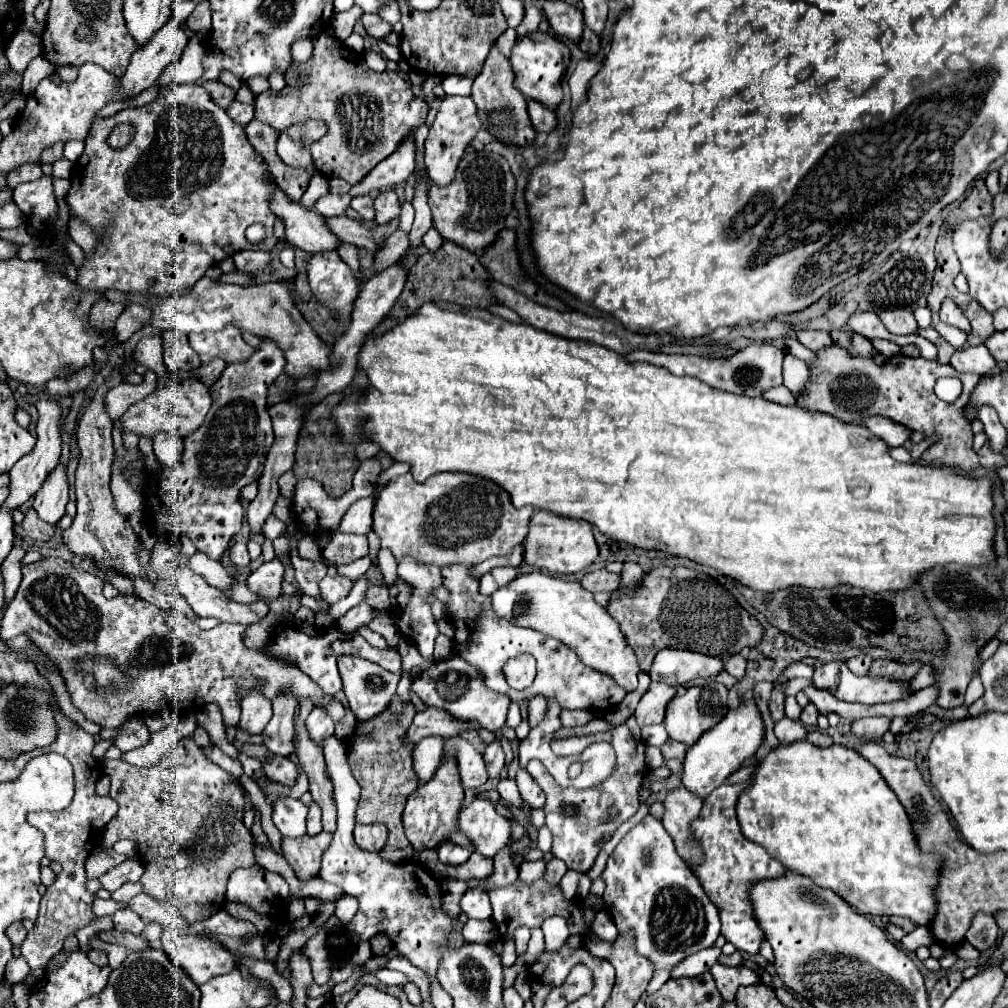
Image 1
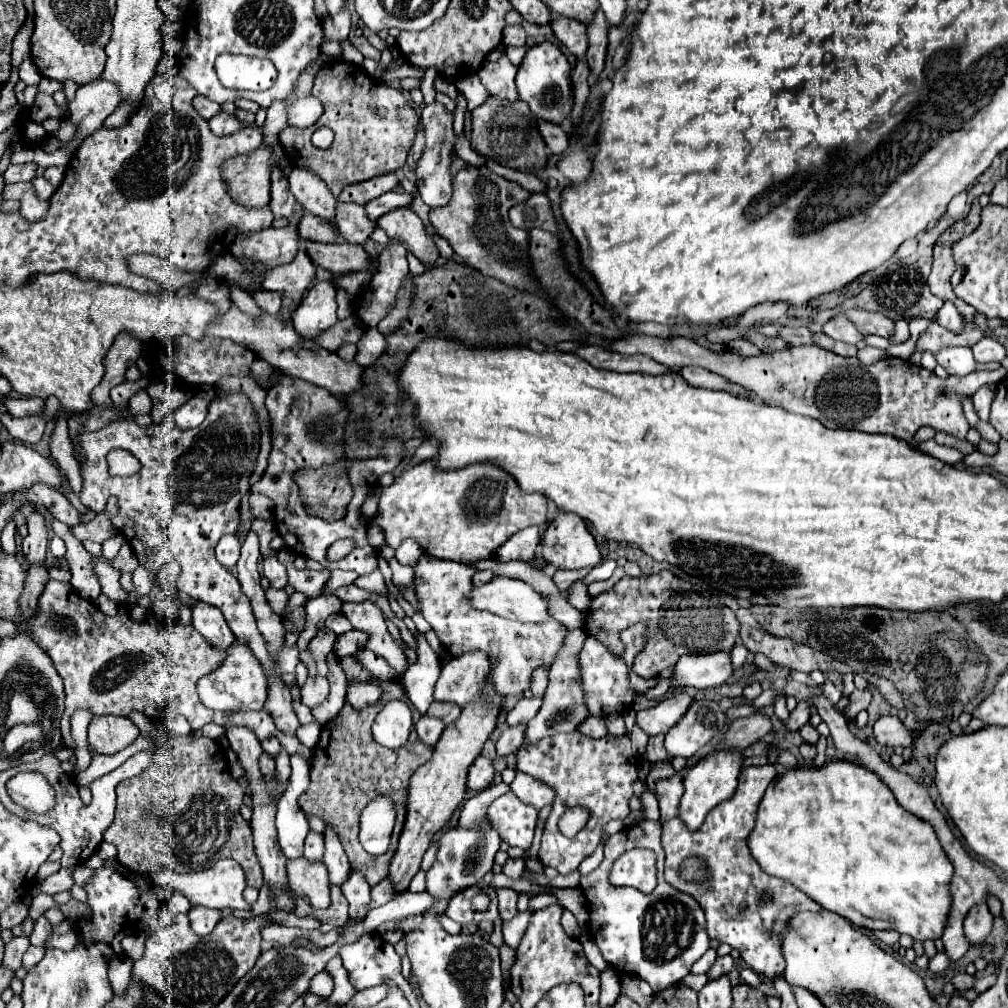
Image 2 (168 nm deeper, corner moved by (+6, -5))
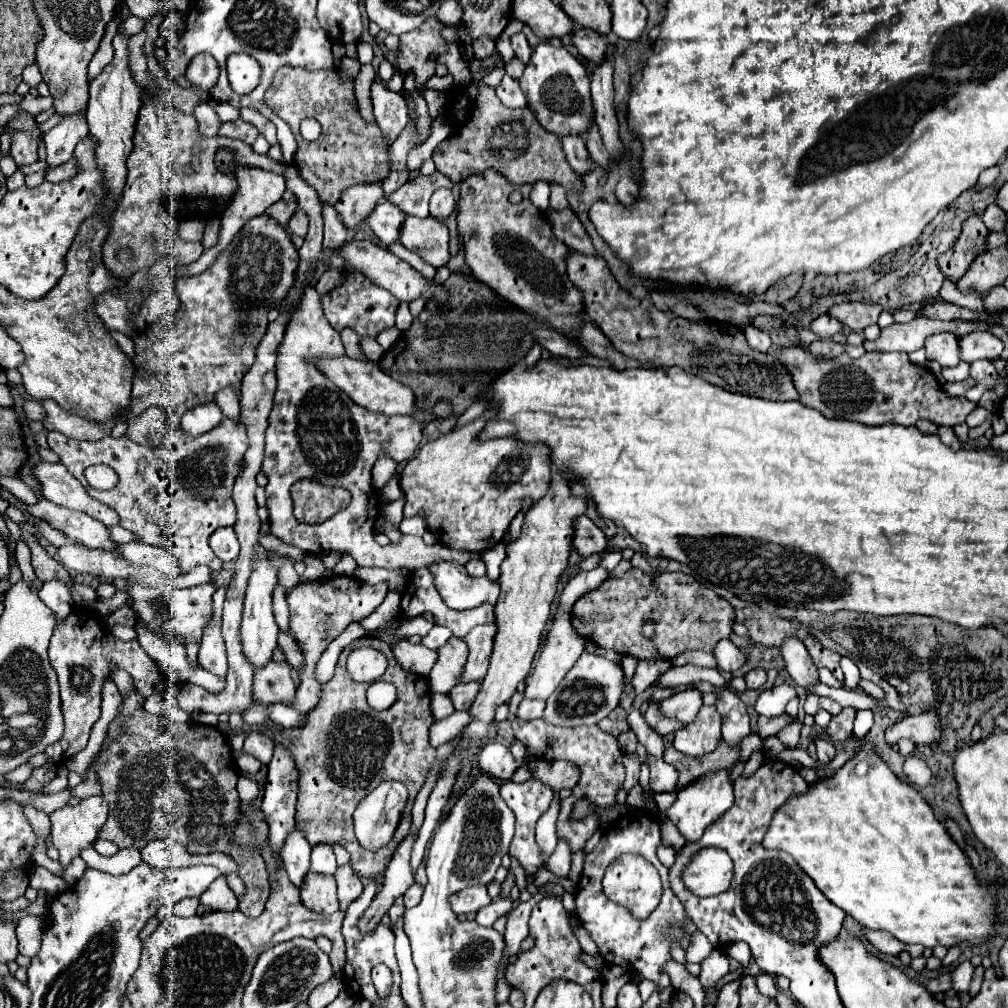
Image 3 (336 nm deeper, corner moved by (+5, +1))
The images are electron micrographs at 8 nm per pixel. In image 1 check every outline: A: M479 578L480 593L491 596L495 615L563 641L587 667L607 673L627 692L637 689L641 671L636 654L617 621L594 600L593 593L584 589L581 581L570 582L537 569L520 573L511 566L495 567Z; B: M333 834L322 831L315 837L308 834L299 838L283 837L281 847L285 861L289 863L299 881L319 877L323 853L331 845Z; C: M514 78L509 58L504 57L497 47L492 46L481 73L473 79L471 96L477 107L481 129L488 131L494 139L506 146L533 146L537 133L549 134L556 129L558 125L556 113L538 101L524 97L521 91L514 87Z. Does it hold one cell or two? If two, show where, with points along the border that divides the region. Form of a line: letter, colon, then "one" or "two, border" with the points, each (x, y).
A: two, border (518, 571), (514, 578), (500, 586), (491, 596)
B: one
C: two, border (527, 98), (527, 113), (531, 125), (537, 132)

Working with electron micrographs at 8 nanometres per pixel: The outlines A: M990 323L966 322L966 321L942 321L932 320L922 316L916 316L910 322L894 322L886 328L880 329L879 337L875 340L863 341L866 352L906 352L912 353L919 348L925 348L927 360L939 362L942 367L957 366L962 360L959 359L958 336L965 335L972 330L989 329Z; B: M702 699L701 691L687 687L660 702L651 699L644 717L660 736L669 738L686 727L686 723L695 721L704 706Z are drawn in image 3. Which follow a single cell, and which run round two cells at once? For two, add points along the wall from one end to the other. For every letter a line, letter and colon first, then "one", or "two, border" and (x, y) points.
A: two, border (957, 336), (951, 331), (931, 333), (924, 340), (924, 347)
B: two, border (660, 702), (659, 708), (664, 715), (685, 723)

